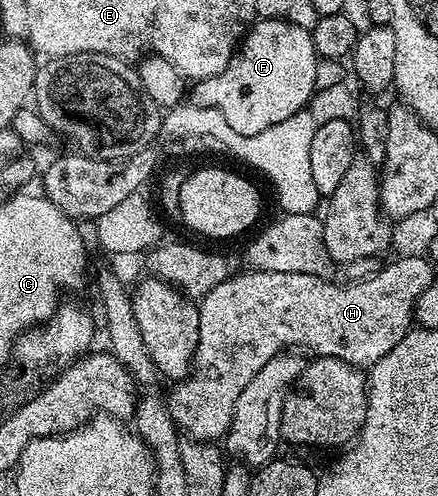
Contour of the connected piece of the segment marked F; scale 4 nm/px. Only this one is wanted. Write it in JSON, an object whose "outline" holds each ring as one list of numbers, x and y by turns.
{"outline":[[262,18,247,29,240,45,230,56,230,63,222,74,195,81,190,90,189,105,200,106,207,111,218,110,217,117,225,122,232,132,247,138,288,120,296,112,307,109,310,99,315,94,316,66,319,60,314,51,314,35,309,29,297,26,297,21,284,18]]}

